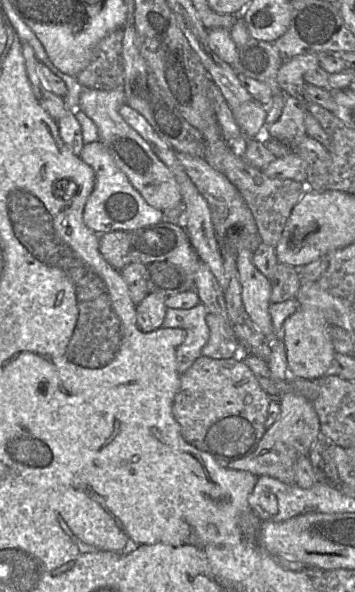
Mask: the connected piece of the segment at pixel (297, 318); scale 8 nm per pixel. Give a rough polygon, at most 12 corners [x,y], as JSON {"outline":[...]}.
{"outline":[[300,307],[283,325],[291,377],[326,376],[335,355],[317,308]]}

